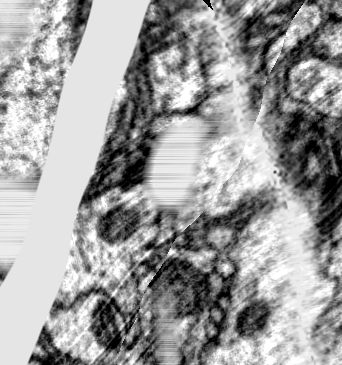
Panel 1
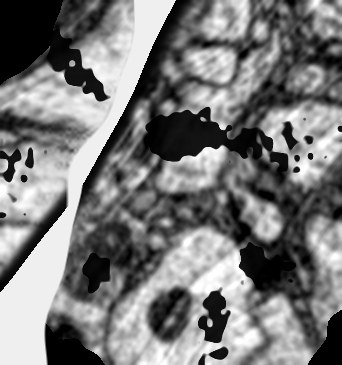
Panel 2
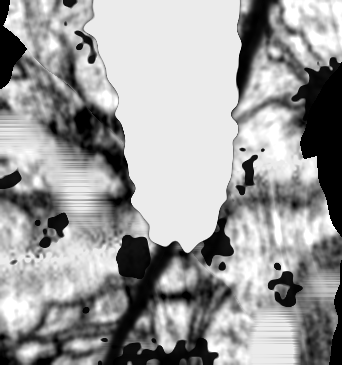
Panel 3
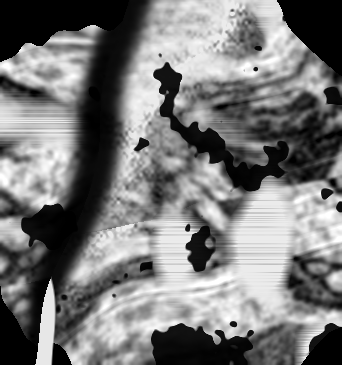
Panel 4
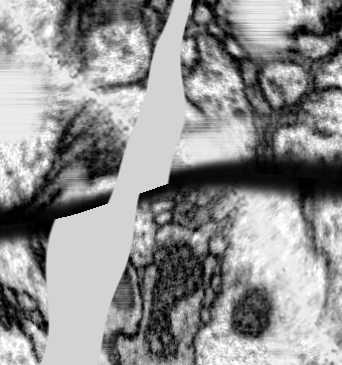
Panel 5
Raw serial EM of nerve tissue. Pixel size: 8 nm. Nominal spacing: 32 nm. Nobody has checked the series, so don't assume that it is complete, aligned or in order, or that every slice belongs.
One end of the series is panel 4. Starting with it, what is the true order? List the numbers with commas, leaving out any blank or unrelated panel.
4, 2, 3, 5, 1

